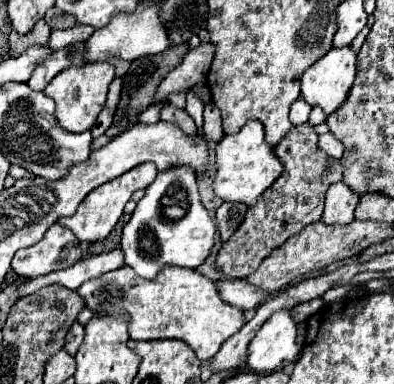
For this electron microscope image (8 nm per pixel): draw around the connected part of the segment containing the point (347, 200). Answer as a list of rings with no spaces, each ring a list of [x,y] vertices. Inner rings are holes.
[[[337,182],[337,184],[329,186],[327,198],[325,198],[323,222],[325,224],[353,222],[353,210],[355,210],[357,202],[359,202],[359,196],[345,182]]]

